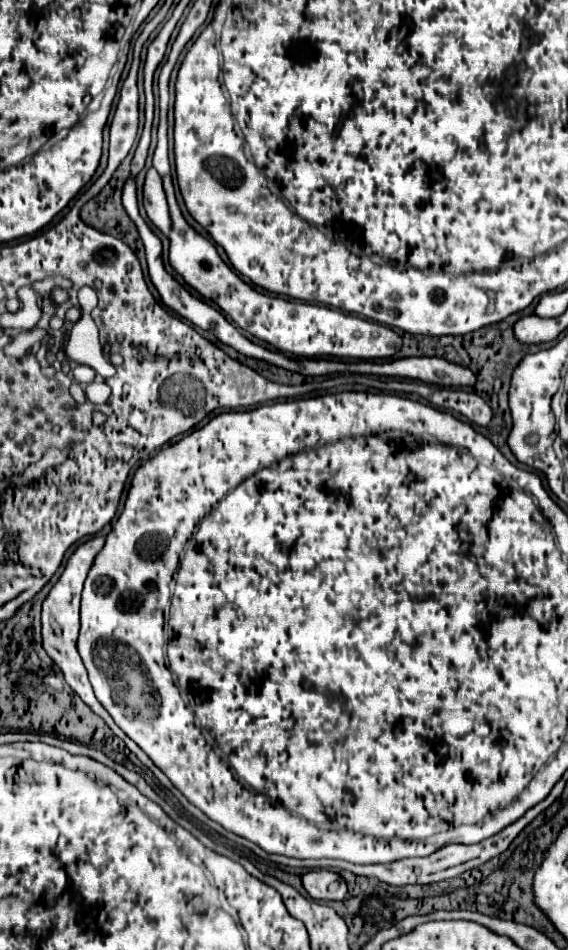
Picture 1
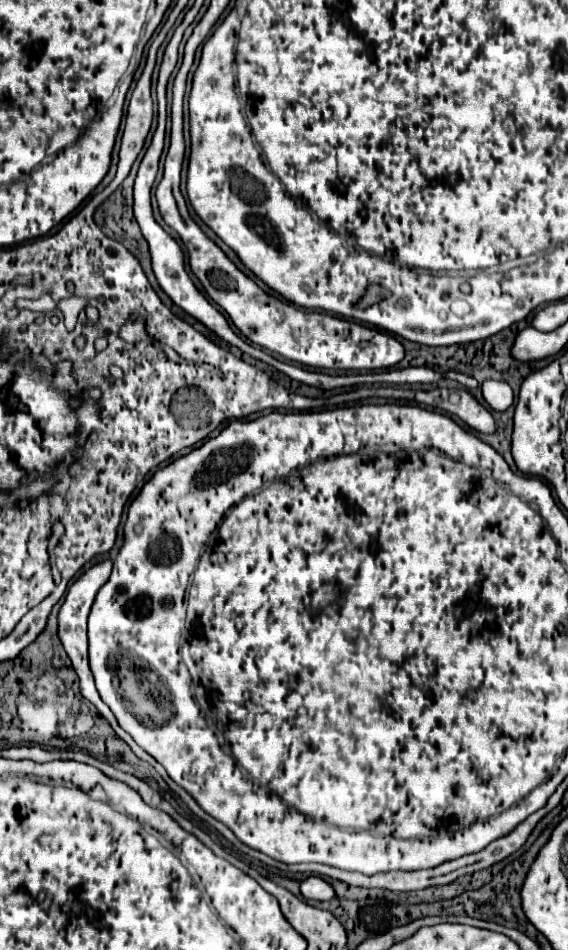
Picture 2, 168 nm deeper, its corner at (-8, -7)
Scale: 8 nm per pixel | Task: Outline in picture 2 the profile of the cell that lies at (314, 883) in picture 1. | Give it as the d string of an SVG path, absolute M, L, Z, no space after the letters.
M310 876L302 882L300 886L302 890L302 896L308 898L308 900L332 900L336 898L336 892L334 892L334 886L318 876Z

